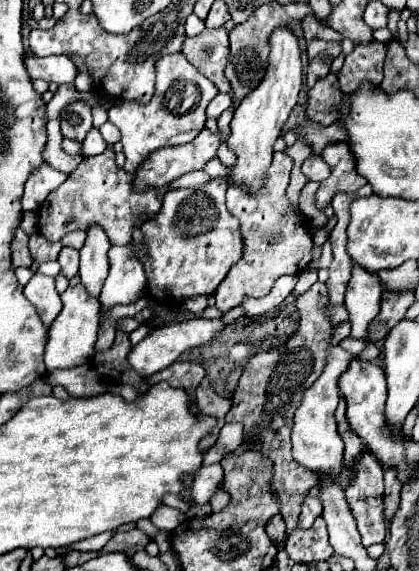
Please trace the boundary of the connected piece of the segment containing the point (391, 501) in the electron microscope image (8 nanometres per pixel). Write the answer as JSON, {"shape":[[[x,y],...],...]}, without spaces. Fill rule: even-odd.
{"shape":[[[383,469],[385,471],[385,523],[389,525],[395,517],[395,513],[399,511],[399,493],[401,493],[401,483],[395,475],[393,469]]]}

